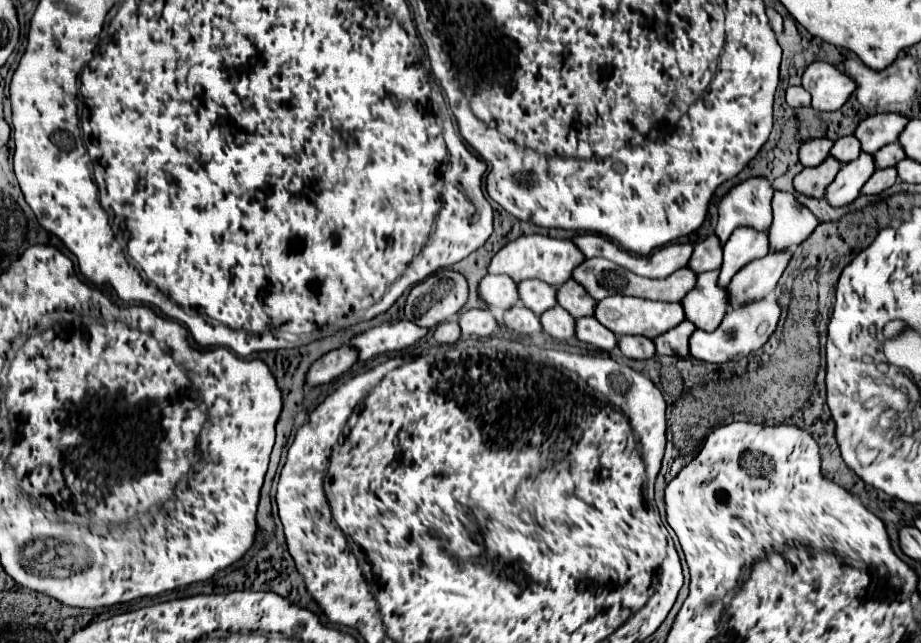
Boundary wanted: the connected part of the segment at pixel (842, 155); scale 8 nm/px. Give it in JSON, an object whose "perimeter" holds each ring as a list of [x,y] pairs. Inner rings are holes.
{"perimeter":[[[842,136],[842,138],[836,140],[836,144],[834,144],[834,148],[830,152],[832,152],[834,158],[838,158],[840,162],[846,164],[846,162],[858,158],[860,146],[858,146],[858,140],[854,136]]]}

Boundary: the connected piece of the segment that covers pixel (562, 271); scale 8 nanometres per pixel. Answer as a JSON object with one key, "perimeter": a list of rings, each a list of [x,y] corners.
{"perimeter":[[[542,234],[532,236],[520,236],[512,242],[508,242],[500,252],[492,258],[488,272],[490,274],[508,274],[514,278],[514,282],[522,282],[528,278],[544,280],[552,286],[562,286],[562,282],[570,280],[570,270],[578,266],[578,262],[584,262],[586,256],[578,246],[574,246],[572,240],[560,240],[560,238],[548,238]]]}

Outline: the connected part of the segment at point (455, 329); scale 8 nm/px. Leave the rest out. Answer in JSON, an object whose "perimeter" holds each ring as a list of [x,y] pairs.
{"perimeter":[[[456,320],[440,324],[434,332],[436,342],[442,342],[442,344],[454,344],[454,342],[460,340],[460,336],[462,336],[462,332],[460,332],[460,326],[458,326]]]}

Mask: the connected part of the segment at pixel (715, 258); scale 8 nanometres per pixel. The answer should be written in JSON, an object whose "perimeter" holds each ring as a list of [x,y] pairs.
{"perimeter":[[[710,234],[698,246],[694,246],[694,254],[690,258],[688,268],[692,268],[698,274],[720,268],[722,266],[722,250],[724,250],[724,246],[722,246],[722,242],[718,242],[718,236]]]}

